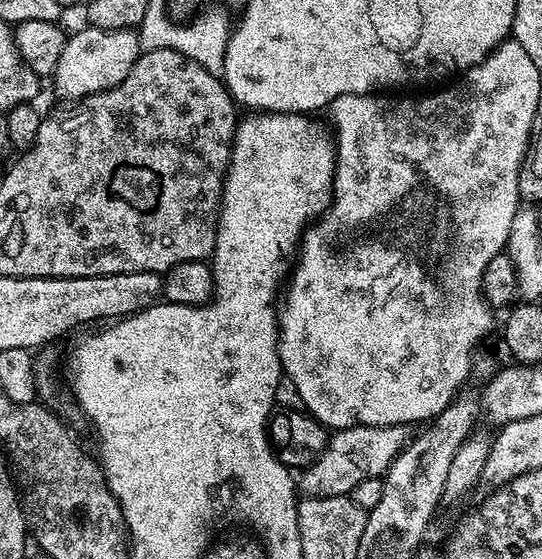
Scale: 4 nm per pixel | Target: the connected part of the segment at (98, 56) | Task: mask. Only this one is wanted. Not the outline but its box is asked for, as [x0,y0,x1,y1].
[54,27,141,102]

